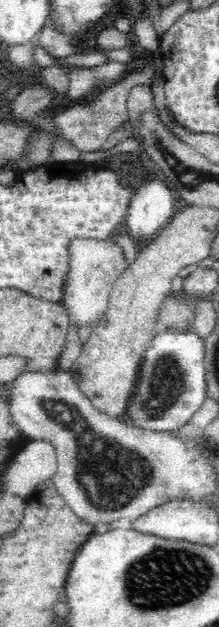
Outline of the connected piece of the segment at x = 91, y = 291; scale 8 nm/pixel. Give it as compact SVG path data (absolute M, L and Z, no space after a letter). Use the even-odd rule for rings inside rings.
M78 239L68 245L68 275L61 305L67 311L72 326L98 326L108 311L109 297L116 279L125 269L122 248L111 239Z

